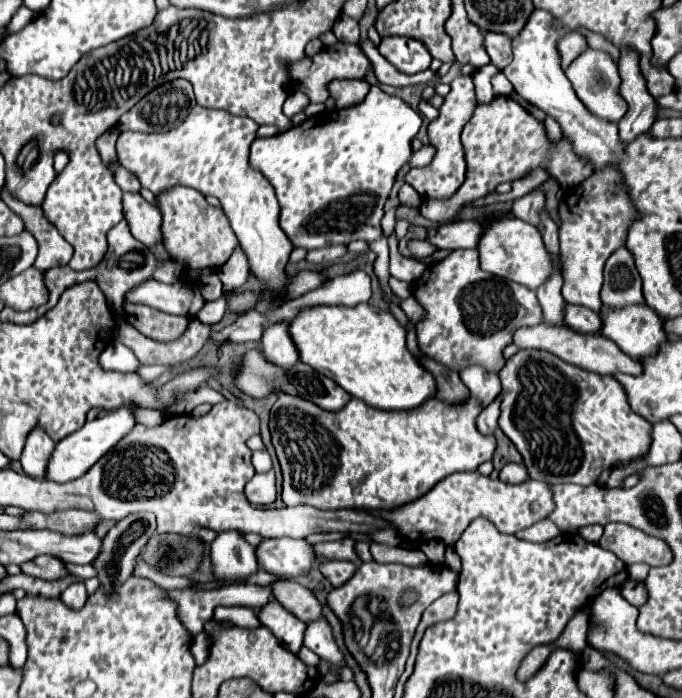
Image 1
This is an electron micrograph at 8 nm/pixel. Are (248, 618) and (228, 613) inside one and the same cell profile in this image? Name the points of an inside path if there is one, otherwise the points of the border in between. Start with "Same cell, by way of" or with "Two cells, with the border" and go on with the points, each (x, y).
Same cell, by way of (238, 616)

